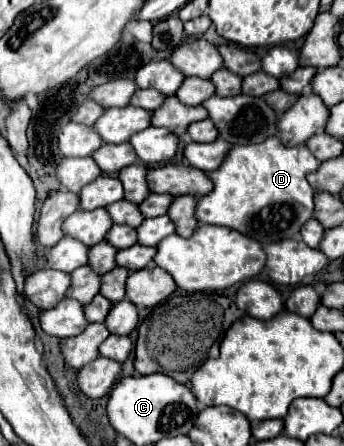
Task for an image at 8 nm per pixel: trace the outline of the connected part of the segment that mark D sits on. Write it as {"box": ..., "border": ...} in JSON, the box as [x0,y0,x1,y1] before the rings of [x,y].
{"box":[195,136,319,246],"border":[[[271,136],[271,140],[265,140],[263,144],[249,144],[249,146],[235,144],[227,154],[223,166],[209,174],[215,188],[197,200],[195,216],[203,224],[217,224],[217,226],[227,226],[237,232],[243,232],[245,236],[261,242],[263,246],[273,244],[281,238],[283,240],[295,238],[299,234],[299,228],[303,228],[303,224],[313,218],[315,190],[311,188],[305,176],[309,172],[315,172],[317,168],[319,168],[319,160],[311,154],[307,146],[289,148],[283,146],[277,136]]]}

